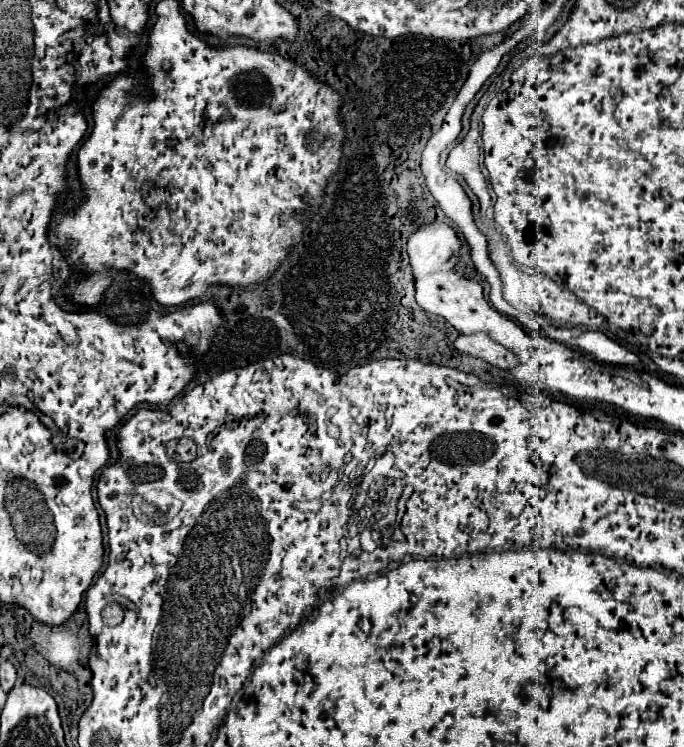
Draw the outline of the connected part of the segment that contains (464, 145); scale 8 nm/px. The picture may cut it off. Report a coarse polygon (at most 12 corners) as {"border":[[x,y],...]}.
{"border":[[480,122],[450,150],[446,166],[466,180],[482,212],[490,206],[480,170]]}

